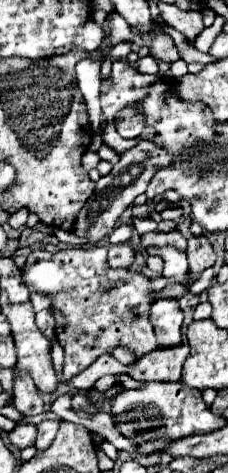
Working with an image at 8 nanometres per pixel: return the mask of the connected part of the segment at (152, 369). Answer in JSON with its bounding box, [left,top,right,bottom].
[124,344,190,382]

